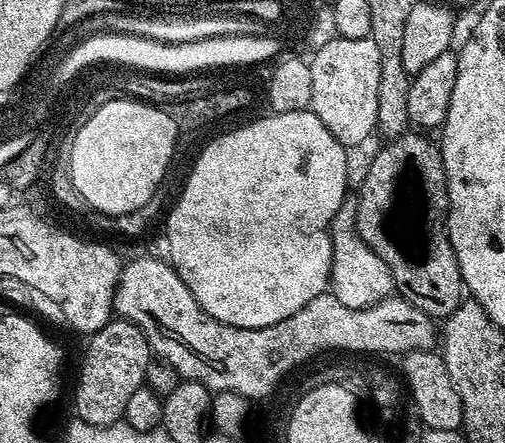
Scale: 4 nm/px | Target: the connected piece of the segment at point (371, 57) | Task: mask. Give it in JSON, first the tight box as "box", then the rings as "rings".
{"box":[311,38,379,149],"rings":[[[369,38],[369,51],[353,51],[353,63],[312,63],[311,69],[311,110],[317,114],[319,121],[327,125],[329,132],[346,148],[353,149],[356,143],[361,143],[377,127],[377,110],[379,109],[379,45]]]}

